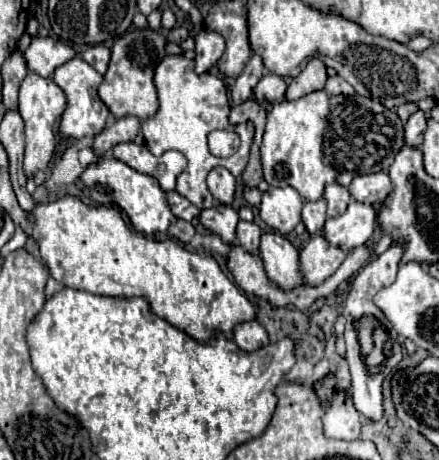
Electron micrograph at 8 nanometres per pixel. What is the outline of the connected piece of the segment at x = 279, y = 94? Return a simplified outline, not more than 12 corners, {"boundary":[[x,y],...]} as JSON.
{"boundary":[[267,74],[255,86],[257,102],[281,102],[285,80]]}

